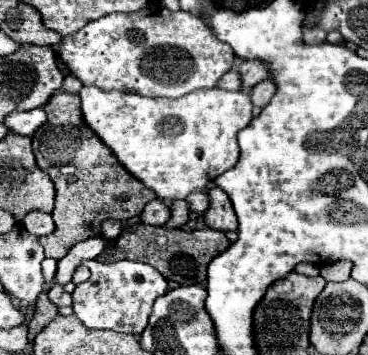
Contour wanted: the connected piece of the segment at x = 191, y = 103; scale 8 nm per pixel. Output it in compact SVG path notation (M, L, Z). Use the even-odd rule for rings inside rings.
M83 87L81 111L87 125L99 135L99 139L117 155L123 167L127 167L141 183L157 193L159 199L185 199L193 191L205 189L209 181L231 169L239 159L237 133L253 119L251 97L247 91L225 91L219 87L197 89L179 99L141 97L125 91L103 91L99 87Z

